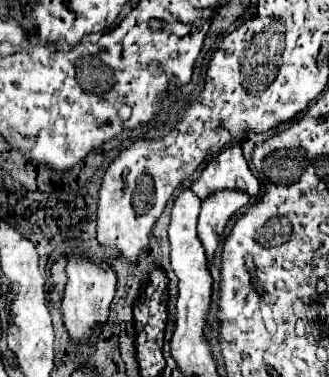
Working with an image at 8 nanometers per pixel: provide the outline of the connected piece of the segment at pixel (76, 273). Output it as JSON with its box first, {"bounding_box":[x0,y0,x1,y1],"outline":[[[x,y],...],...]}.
{"bounding_box":[61,253,115,343],"outline":[[[75,253],[67,263],[67,277],[69,277],[69,281],[67,281],[65,297],[61,303],[65,327],[73,341],[93,343],[95,335],[99,333],[99,329],[95,329],[95,325],[99,321],[101,323],[107,321],[107,309],[109,309],[109,303],[115,293],[115,273],[109,269],[109,265],[99,267],[93,261],[87,261]]]}

